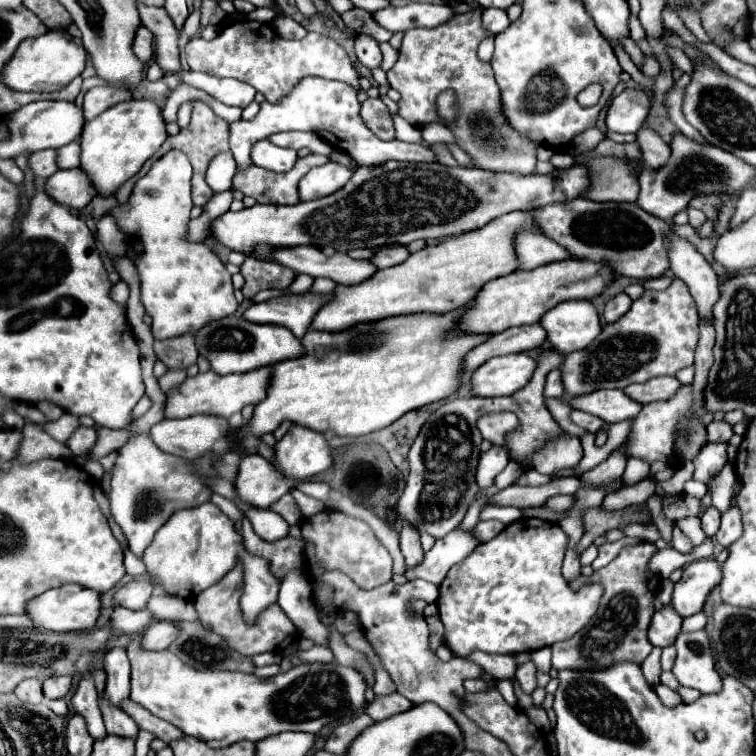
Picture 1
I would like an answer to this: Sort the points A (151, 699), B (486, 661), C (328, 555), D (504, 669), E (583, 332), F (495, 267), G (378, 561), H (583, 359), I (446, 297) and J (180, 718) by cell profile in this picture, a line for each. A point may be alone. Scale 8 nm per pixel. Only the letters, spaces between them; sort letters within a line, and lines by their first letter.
A J
B D
C G
E
F I
H

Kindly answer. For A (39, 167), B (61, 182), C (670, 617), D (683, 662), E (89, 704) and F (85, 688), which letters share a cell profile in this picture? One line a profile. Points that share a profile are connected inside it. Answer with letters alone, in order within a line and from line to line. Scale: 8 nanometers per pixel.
A
B
C
D
E F

